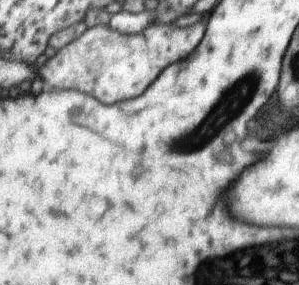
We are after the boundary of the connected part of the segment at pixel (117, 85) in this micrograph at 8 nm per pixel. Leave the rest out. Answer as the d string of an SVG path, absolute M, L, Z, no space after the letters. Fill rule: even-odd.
M205 17L197 24L185 28L180 28L175 24L156 24L143 30L142 33L130 35L121 34L109 25L95 25L87 28L79 38L57 50L53 58L48 59L39 68L39 72L41 72L43 80L46 80L54 88L74 90L91 95L93 98L99 99L99 102L102 102L105 106L130 101L131 98L141 96L167 66L187 58L199 46L199 42L203 40L205 34L206 22Z

